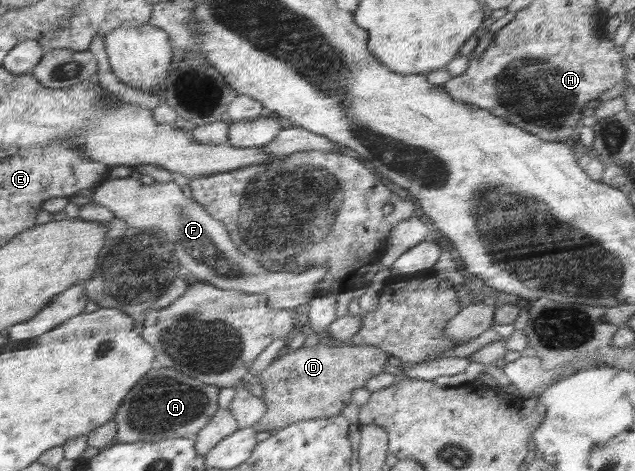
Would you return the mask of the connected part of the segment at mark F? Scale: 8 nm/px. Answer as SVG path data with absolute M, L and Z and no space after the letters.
M137 175L108 179L94 190L93 202L101 204L125 220L129 227L159 230L165 239L169 239L178 251L177 260L183 266L183 272L193 274L197 280L211 283L226 291L249 292L250 295L266 295L270 308L301 309L312 301L317 284L327 276L325 265L311 267L303 271L275 272L267 270L257 261L237 250L230 239L225 224L213 218L198 202L187 198L183 190L171 183L154 183L146 186Z

